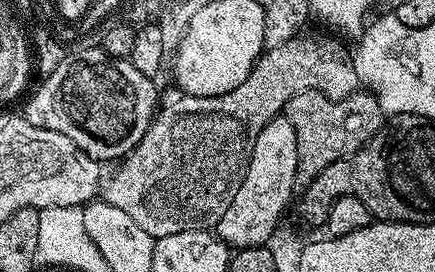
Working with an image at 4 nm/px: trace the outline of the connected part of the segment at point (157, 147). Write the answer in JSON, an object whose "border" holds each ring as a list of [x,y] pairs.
{"border":[[[300,32],[285,44],[264,49],[247,79],[229,92],[208,98],[180,93],[172,102],[164,106],[162,103],[143,139],[122,159],[123,167],[108,182],[106,179],[102,183],[102,201],[113,204],[113,208],[121,208],[121,212],[129,212],[133,221],[154,239],[173,236],[177,232],[218,227],[221,216],[225,216],[225,208],[233,204],[233,196],[237,196],[237,188],[241,188],[245,180],[253,144],[261,128],[265,128],[269,120],[280,117],[289,99],[306,90],[316,90],[338,100],[360,89],[352,51],[346,50],[339,43],[342,41],[330,33],[307,33]]]}

